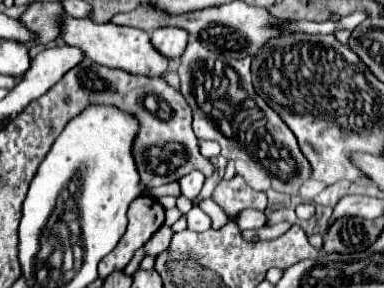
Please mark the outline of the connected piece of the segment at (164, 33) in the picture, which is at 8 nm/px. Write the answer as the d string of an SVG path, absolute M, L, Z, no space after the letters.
M159 27L151 33L153 45L165 57L181 57L189 43L189 33L179 27Z

